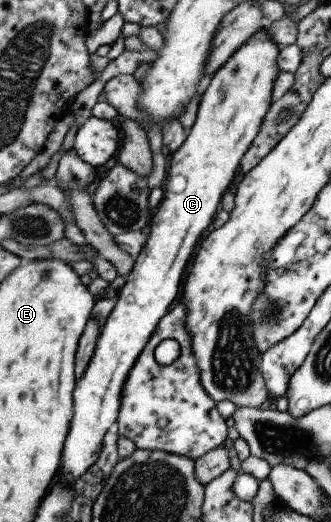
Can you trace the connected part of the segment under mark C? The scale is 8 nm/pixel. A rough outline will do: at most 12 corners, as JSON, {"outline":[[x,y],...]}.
{"outline":[[264,30],[202,90],[88,366],[60,464],[73,486],[126,374],[180,298],[280,72]]}

